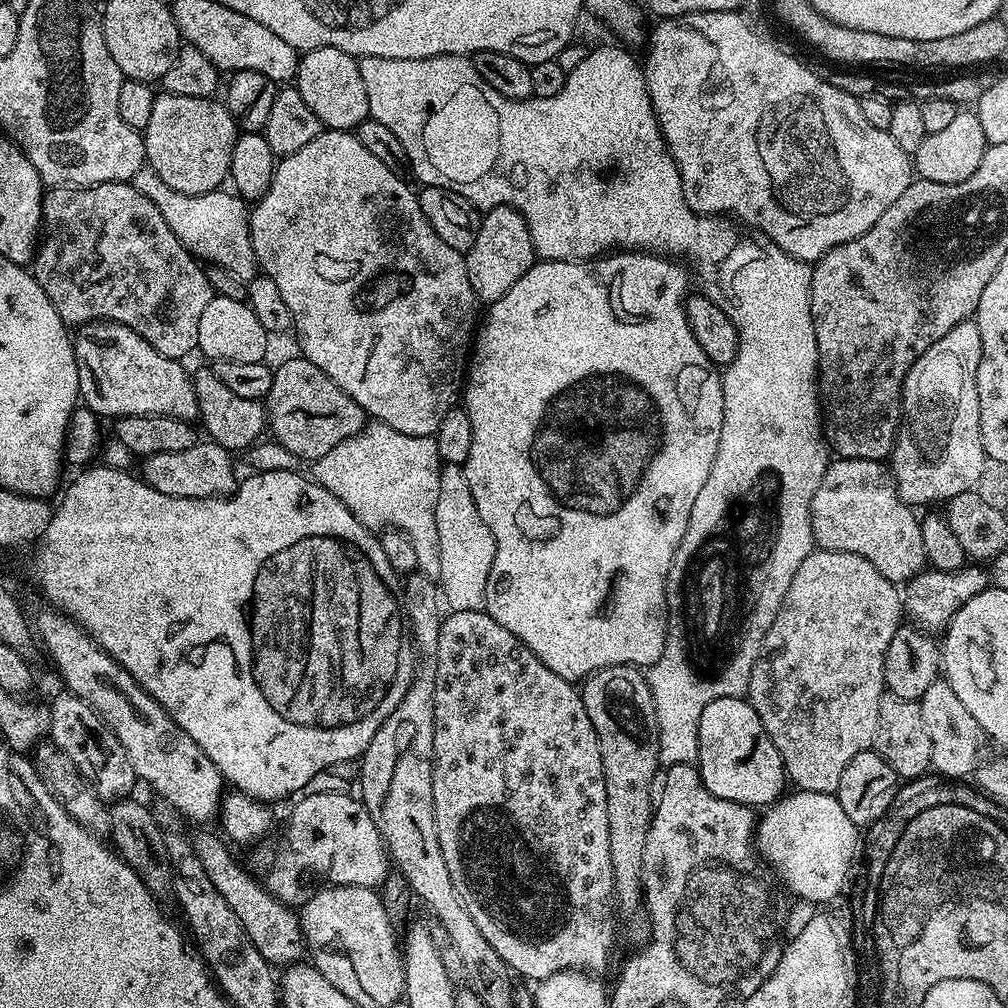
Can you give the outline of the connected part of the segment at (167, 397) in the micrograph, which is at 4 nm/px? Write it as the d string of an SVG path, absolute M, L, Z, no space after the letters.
M93 322L83 325L84 332L74 340L80 400L100 418L118 416L173 416L179 420L195 421L200 415L196 386L191 375L184 373L180 360L171 360L158 354L146 338L142 338L125 324L111 322Z

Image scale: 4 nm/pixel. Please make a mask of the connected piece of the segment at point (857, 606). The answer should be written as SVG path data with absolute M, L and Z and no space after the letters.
M814 550L798 566L794 576L794 582L790 584L790 590L786 594L784 605L778 611L778 618L770 627L763 642L765 653L777 652L780 655L780 676L761 676L755 674L750 678L746 696L754 706L766 734L774 742L778 754L784 759L784 771L787 779L796 783L795 787L801 792L817 792L818 794L833 795L838 790L838 782L842 782L842 770L850 766L850 758L854 754L862 754L869 751L876 743L876 731L878 730L878 706L885 694L884 663L886 662L886 650L890 646L890 638L902 627L902 596L898 593L897 585L888 581L883 574L870 562L866 562L858 554L846 554L845 552L825 552Z

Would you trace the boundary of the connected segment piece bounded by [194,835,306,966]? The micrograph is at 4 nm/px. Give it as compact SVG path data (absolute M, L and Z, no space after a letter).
M219 835L217 836L200 836L195 837L194 840L194 851L200 857L210 882L214 882L218 894L226 898L226 904L230 906L230 910L234 910L238 922L242 922L250 942L258 946L258 954L262 954L262 958L266 958L273 966L291 966L301 963L306 956L306 941L304 931L300 928L299 915L295 911L291 912L283 904L285 901L281 897L272 895L261 881L259 884L236 861L235 854L231 852L233 849Z

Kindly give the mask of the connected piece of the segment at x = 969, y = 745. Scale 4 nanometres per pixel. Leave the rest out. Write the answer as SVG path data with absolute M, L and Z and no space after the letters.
M937 678L930 682L926 694L919 700L922 710L922 722L930 734L932 768L939 775L949 778L968 778L975 773L981 763L980 747L986 744L983 730L974 722L974 714L962 706L958 694L948 685L947 680Z

